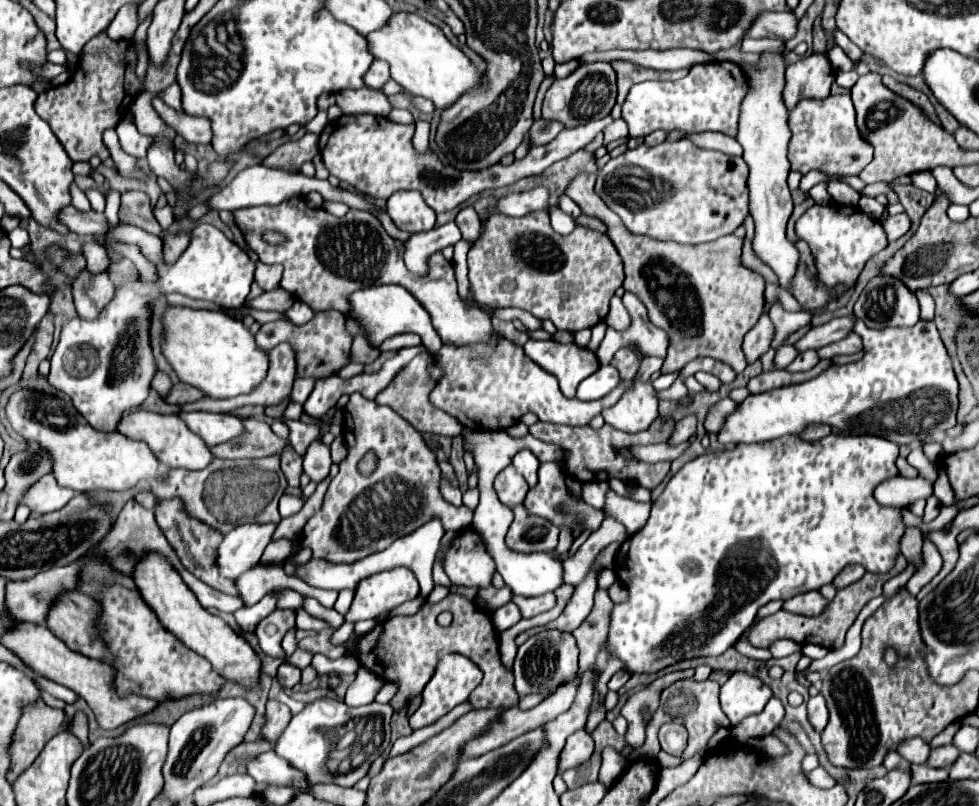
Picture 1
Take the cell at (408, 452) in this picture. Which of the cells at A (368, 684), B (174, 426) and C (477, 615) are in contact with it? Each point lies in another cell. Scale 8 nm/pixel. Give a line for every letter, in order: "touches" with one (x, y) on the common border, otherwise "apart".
A: apart
B: apart
C: apart

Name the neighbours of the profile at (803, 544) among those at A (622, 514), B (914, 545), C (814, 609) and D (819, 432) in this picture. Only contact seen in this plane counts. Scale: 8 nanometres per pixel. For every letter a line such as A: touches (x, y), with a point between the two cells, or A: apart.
A: touches (645, 522)
B: touches (900, 539)
C: touches (801, 593)
D: touches (814, 441)

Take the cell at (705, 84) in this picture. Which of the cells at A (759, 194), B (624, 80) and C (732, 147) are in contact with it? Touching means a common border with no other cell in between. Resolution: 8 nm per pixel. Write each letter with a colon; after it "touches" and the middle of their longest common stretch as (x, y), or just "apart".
A: touches (742, 101)
B: touches (652, 80)
C: touches (713, 131)

